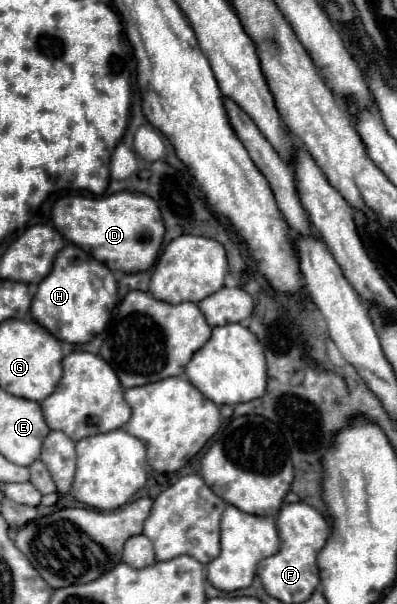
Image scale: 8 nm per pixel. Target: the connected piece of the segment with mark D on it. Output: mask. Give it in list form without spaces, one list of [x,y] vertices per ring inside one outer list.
[[[132,192],[110,196],[68,194],[54,204],[52,222],[68,242],[80,246],[98,262],[104,262],[110,270],[122,272],[142,272],[154,266],[164,238],[164,222],[156,202],[146,194]]]

